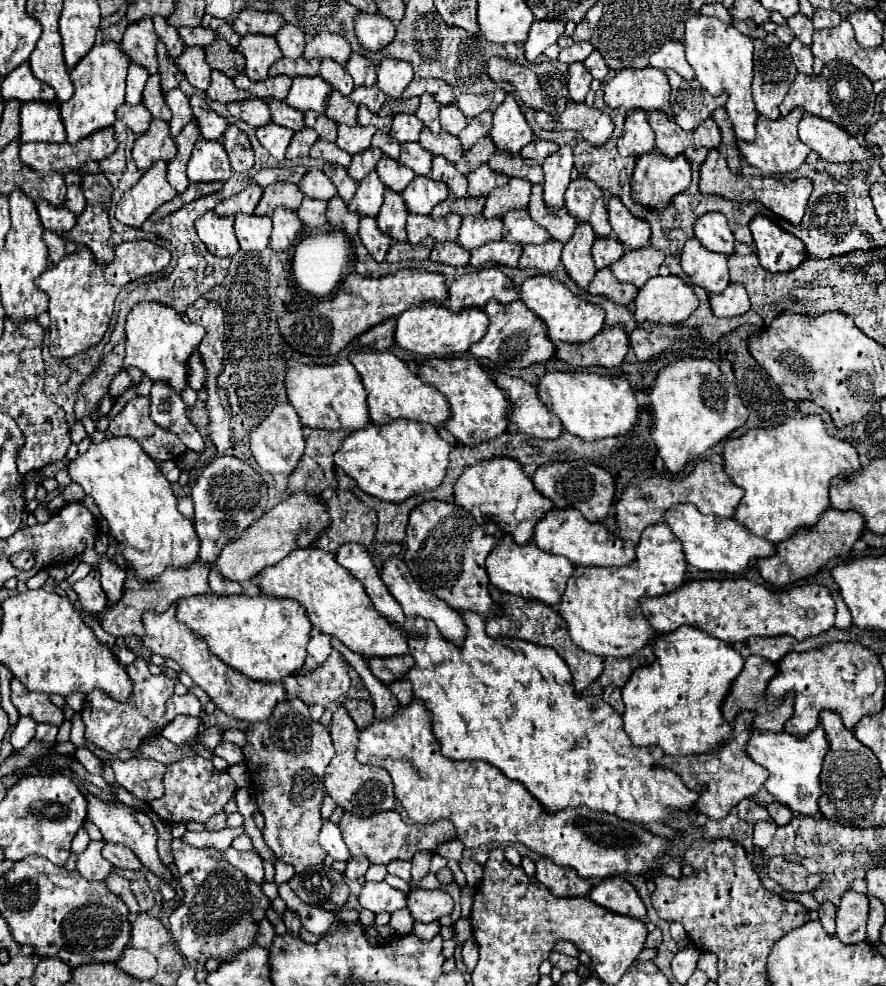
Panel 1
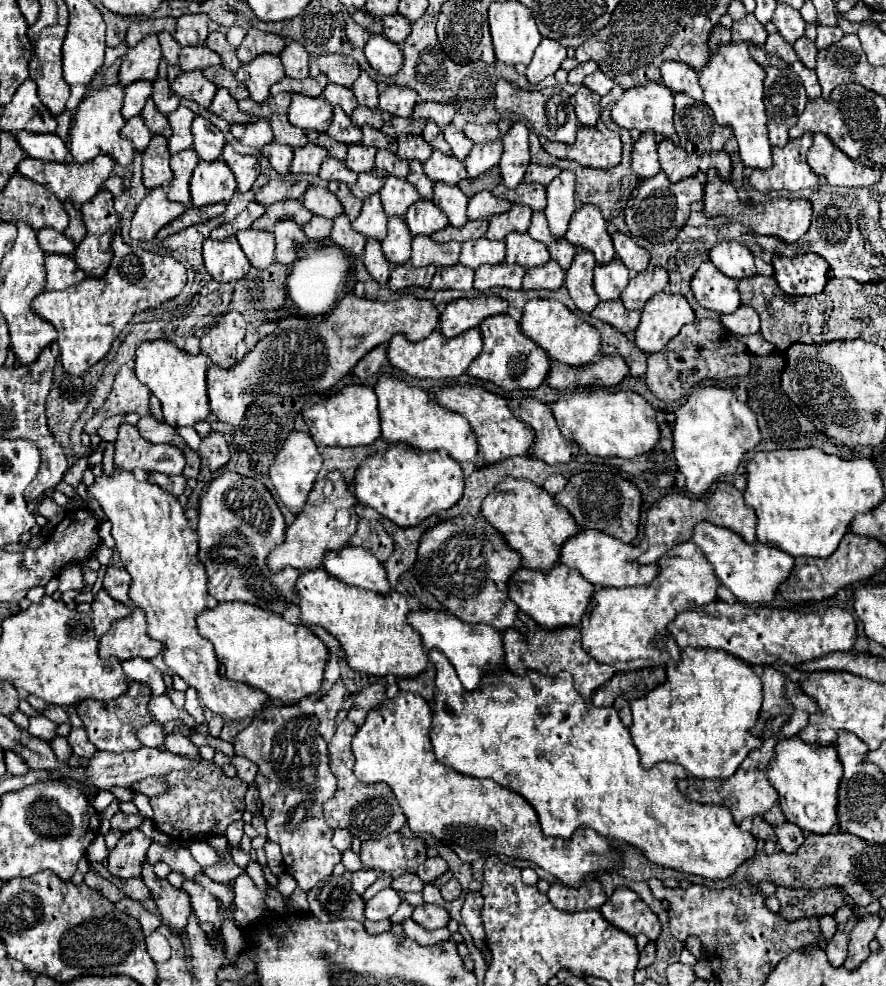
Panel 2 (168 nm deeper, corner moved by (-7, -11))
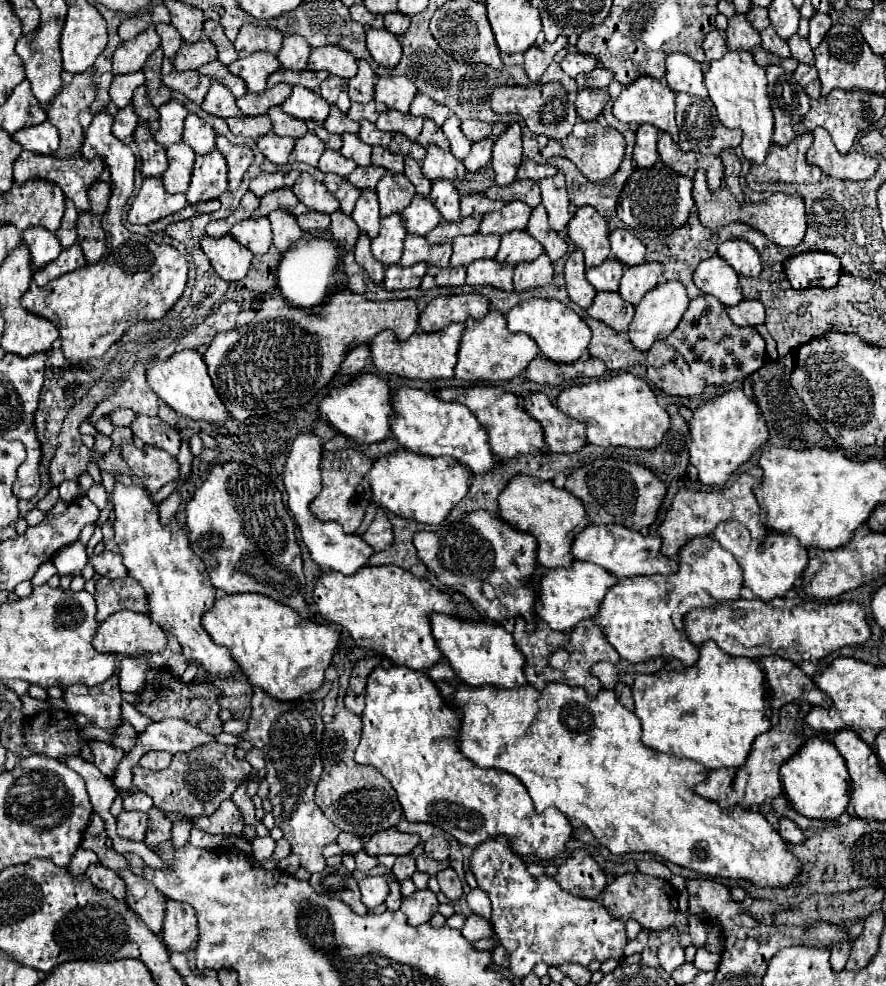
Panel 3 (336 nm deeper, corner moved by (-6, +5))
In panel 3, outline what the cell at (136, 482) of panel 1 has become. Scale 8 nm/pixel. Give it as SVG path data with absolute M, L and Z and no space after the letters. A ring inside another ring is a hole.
M115 482L113 484L113 492L111 492L111 502L113 502L113 510L115 510L115 542L119 544L121 556L125 560L125 566L129 570L129 576L135 578L147 596L147 604L149 604L149 618L159 624L165 632L173 634L181 648L183 648L183 656L189 658L189 662L197 662L205 668L209 678L231 678L239 672L239 666L235 664L235 660L231 658L231 654L227 652L227 648L215 644L211 640L211 636L203 630L201 626L201 614L205 610L209 610L215 602L215 586L209 582L205 564L199 556L195 556L195 552L189 546L189 534L185 530L185 526L179 524L177 516L173 516L169 520L169 524L163 524L159 518L159 504L151 500L149 492L139 486L139 484L121 484Z

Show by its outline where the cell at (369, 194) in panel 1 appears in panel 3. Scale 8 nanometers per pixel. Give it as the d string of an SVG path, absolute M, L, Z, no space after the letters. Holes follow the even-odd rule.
M363 190L361 192L351 216L357 222L357 226L365 234L369 234L369 238L375 238L379 234L381 216L379 216L379 200L377 200L375 190Z

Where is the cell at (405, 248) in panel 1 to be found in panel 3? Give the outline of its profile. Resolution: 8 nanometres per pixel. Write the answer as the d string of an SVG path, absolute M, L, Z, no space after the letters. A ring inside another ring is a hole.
M419 262L413 266L391 264L385 268L385 288L401 290L401 288L417 288L427 272L427 264Z

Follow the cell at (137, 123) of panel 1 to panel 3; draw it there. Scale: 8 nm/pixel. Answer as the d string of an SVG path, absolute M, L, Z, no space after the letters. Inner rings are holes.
M133 104L117 110L115 114L115 122L113 122L113 134L123 140L123 142L129 142L133 138L133 132L135 132L135 126L139 124L139 116L135 114L135 108ZM117 114L125 114L125 116L117 116Z

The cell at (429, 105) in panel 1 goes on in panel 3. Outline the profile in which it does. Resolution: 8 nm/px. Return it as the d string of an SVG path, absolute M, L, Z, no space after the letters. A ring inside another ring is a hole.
M425 120L425 124L423 124L423 130L421 130L421 134L417 136L417 140L419 140L419 144L423 144L423 146L429 146L429 144L437 144L439 148L443 148L443 150L449 150L449 140L445 138L445 134L443 134L443 130L433 122L433 120Z

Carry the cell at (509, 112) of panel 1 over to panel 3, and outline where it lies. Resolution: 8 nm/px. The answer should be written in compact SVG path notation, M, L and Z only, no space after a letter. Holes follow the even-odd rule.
M515 122L493 144L491 164L495 170L495 182L501 186L511 184L517 176L521 158L521 126Z

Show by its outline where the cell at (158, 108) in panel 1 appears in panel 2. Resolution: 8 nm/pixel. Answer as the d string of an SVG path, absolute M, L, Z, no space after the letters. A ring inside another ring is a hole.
M152 98L146 100L146 106L142 108L140 116L142 116L146 128L148 128L152 134L160 134L160 136L164 136L164 138L172 136L172 130L170 130L168 118L162 116L160 112L156 112L156 106L154 106L154 100L152 100Z

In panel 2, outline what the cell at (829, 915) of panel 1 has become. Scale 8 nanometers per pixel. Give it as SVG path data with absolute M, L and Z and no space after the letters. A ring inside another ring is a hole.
M838 930L836 936L832 938L832 942L828 942L824 950L826 950L826 956L828 956L828 960L830 960L832 966L842 966L844 960L846 960L848 936L846 936L842 930Z

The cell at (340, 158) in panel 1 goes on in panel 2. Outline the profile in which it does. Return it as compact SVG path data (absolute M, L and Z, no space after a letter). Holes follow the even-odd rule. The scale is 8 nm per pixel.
M328 156L320 168L320 174L318 174L322 180L336 180L336 182L344 182L348 186L354 186L356 184L356 178L358 174L348 170L348 166L342 162L342 160L336 160L332 156Z

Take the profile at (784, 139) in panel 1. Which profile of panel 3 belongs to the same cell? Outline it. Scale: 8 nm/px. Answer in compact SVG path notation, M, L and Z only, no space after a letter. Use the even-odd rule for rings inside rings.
M797 134L791 144L769 148L763 164L751 164L747 184L751 190L765 192L773 182L819 182L821 170L805 160L805 152L813 142L813 134Z

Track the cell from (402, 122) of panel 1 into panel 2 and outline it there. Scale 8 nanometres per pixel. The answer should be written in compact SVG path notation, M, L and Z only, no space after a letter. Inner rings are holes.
M398 136L398 152L404 160L418 160L424 162L432 154L432 146L424 142L422 136Z

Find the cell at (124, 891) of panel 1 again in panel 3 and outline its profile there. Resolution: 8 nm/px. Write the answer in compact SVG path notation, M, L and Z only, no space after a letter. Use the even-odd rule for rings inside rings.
M131 870L119 872L119 876L127 884L125 902L129 904L129 908L143 918L143 922L153 934L159 934L163 930L165 896L151 882L143 880L141 876L135 876Z

